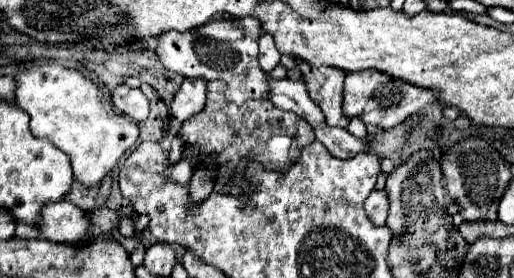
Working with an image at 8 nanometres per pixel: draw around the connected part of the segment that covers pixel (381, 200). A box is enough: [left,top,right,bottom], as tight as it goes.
[364,191,388,225]

